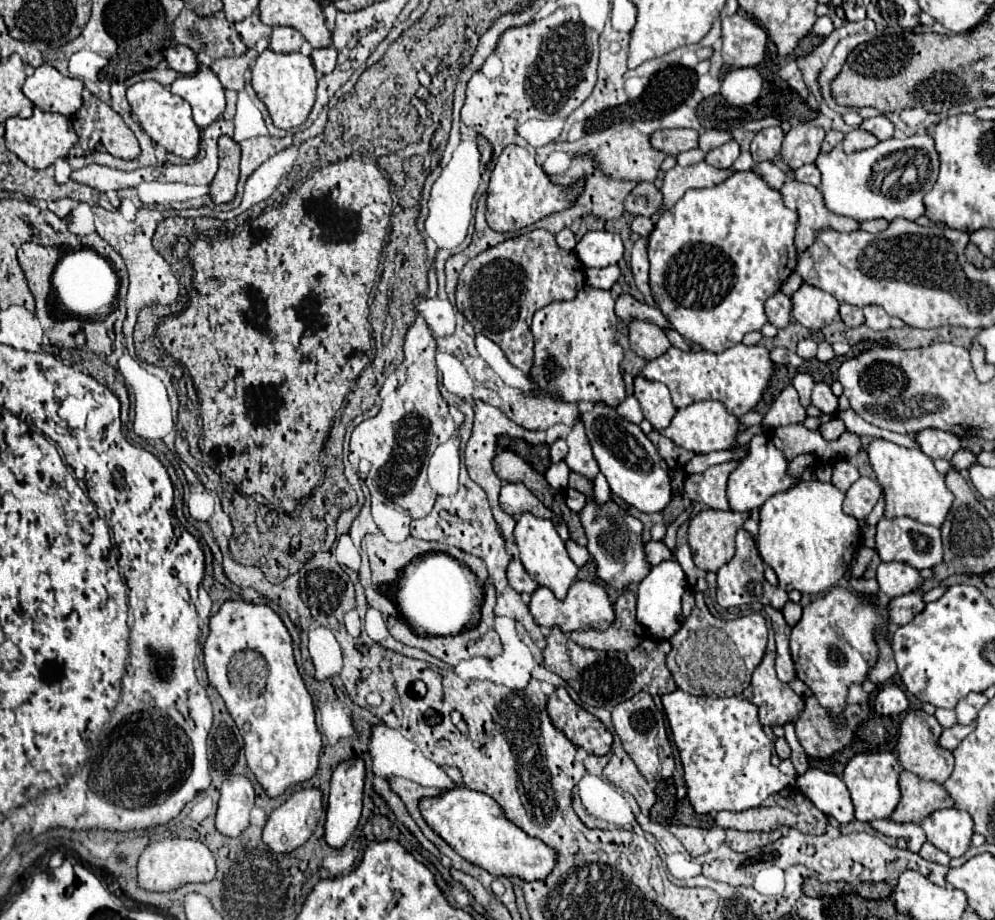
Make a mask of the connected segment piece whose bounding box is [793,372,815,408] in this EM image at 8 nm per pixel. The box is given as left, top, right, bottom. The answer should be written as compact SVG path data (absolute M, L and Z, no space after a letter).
M799 372L795 378L793 378L793 386L795 386L795 390L799 392L799 400L801 400L801 404L807 408L809 406L809 396L811 396L811 388L813 388L813 378L811 378L811 374L807 374L807 372Z

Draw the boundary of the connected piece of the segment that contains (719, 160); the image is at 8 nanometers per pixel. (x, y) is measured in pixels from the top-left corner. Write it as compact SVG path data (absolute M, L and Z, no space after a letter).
M731 140L731 142L711 150L707 154L705 162L715 168L731 168L731 164L737 160L737 156L739 156L739 144L735 140Z

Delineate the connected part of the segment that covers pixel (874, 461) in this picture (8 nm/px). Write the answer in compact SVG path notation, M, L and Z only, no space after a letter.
M875 440L869 444L869 462L885 490L885 518L909 516L917 522L941 526L953 504L953 492L947 490L943 474L933 468L931 458L913 448L897 446L889 440Z

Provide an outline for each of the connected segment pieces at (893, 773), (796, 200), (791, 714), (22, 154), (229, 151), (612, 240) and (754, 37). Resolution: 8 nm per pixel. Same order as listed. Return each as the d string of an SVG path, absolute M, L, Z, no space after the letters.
M879 752L879 754L857 754L847 762L843 772L843 782L851 792L851 800L855 806L855 818L861 822L871 822L875 818L889 818L895 812L901 792L899 792L899 774L901 764L895 754Z
M787 180L781 188L781 196L785 206L795 210L799 216L797 232L795 232L795 246L799 254L805 252L813 244L817 234L825 228L833 228L839 232L851 232L859 228L859 222L829 212L823 204L823 196L819 188L811 184Z
M773 634L769 638L771 640L768 640L765 658L753 672L753 680L743 696L757 704L759 720L763 726L785 726L787 722L795 722L799 718L805 702L789 688L789 684L777 678Z
M41 108L33 110L31 118L9 118L5 124L5 142L7 148L17 154L29 168L41 170L51 166L57 158L65 158L73 144L77 142L75 130L71 128L71 120L63 114L43 112Z
M229 136L219 138L219 170L211 182L211 198L215 204L229 204L237 192L241 148Z
M597 230L587 232L575 246L575 254L585 268L605 268L623 258L623 242L619 234Z
M733 14L723 18L723 60L735 68L757 66L767 52L767 34L753 20Z

